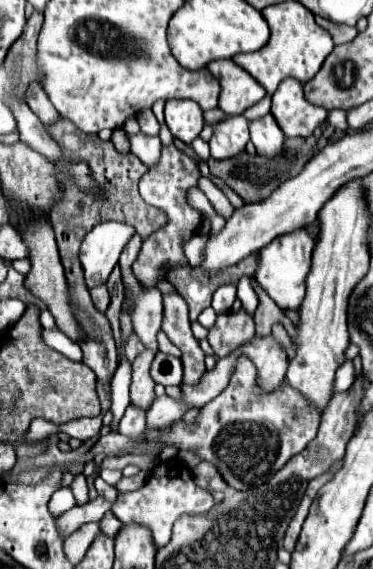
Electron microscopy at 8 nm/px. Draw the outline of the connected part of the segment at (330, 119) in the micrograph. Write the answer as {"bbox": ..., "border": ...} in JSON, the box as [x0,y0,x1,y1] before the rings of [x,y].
{"bbox":[327,109,347,131],"border":[[[333,109],[333,111],[329,111],[329,115],[327,115],[327,123],[329,125],[333,125],[337,131],[347,131],[347,111],[343,111],[343,109]]]}

